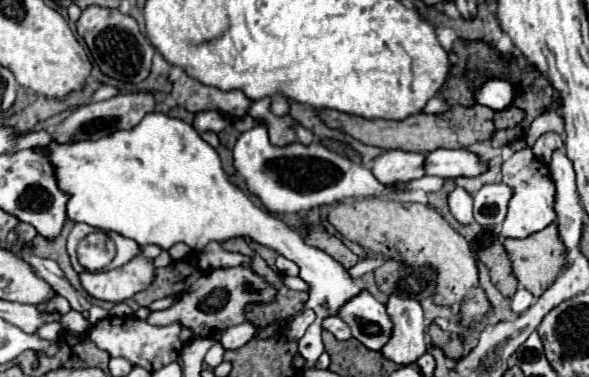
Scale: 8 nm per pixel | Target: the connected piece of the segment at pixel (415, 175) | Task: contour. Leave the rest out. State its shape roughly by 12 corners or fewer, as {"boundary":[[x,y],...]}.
{"boundary":[[388,151],[374,159],[382,183],[426,175],[424,153]]}

